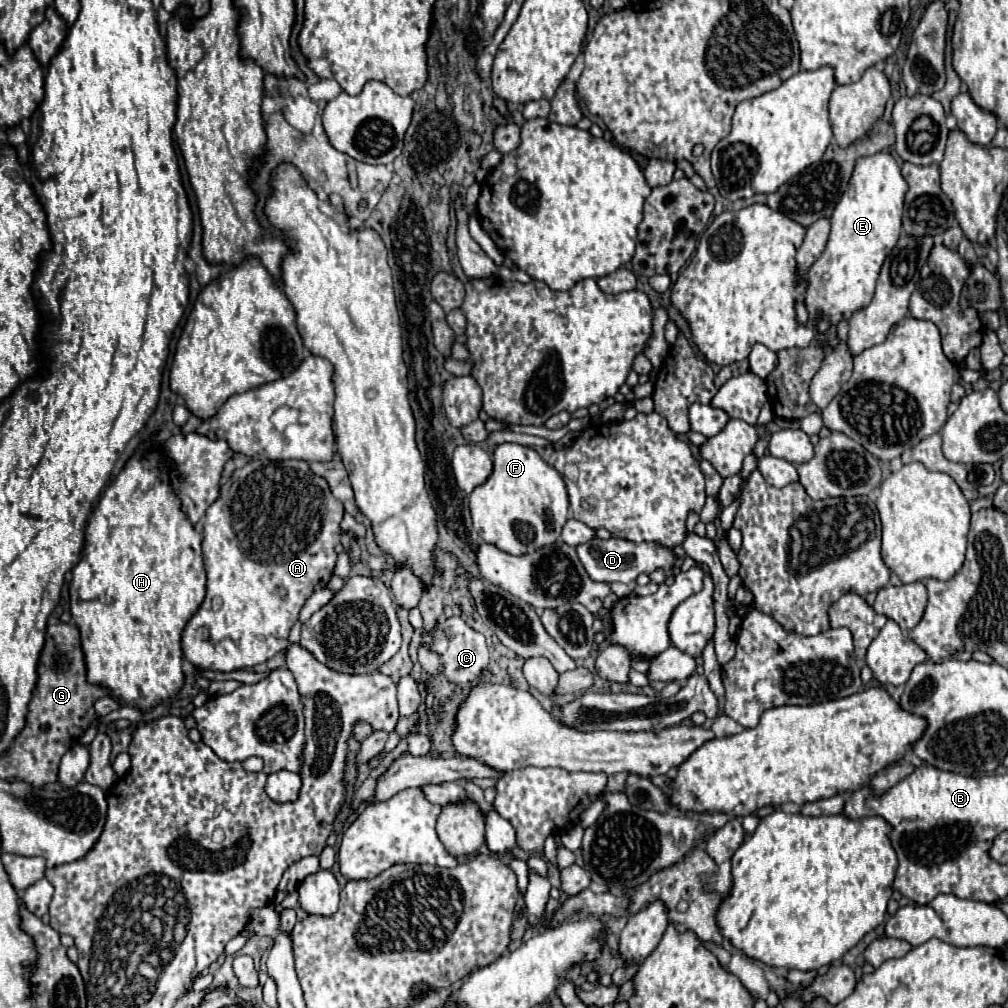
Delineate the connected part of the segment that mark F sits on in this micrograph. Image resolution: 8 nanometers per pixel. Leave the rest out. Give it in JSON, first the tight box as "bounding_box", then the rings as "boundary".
{"bounding_box":[469,442,569,556],"boundary":[[[503,442],[493,450],[491,476],[469,494],[469,510],[473,518],[473,528],[477,528],[483,540],[497,544],[497,548],[501,548],[503,552],[521,556],[525,552],[535,552],[545,544],[553,544],[559,538],[561,528],[569,518],[569,500],[561,474],[555,468],[551,468],[533,448],[513,442]]]}

